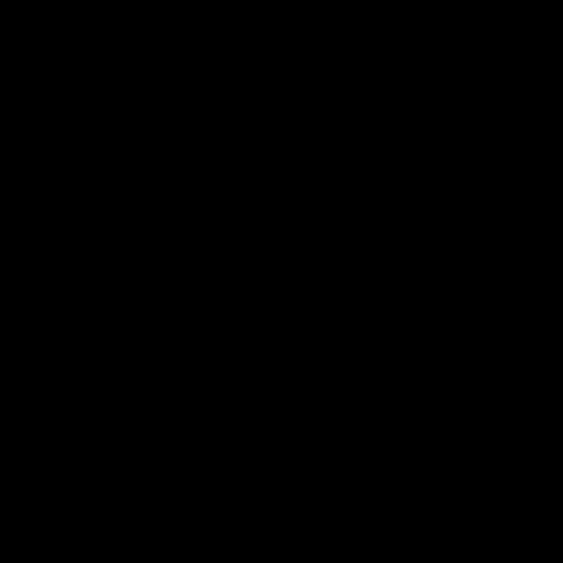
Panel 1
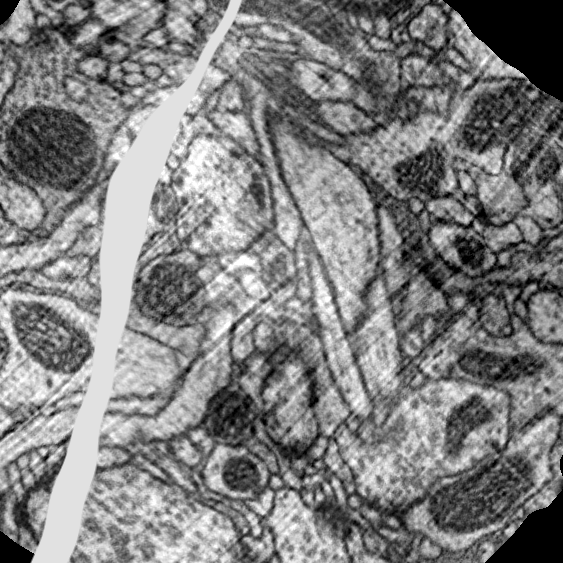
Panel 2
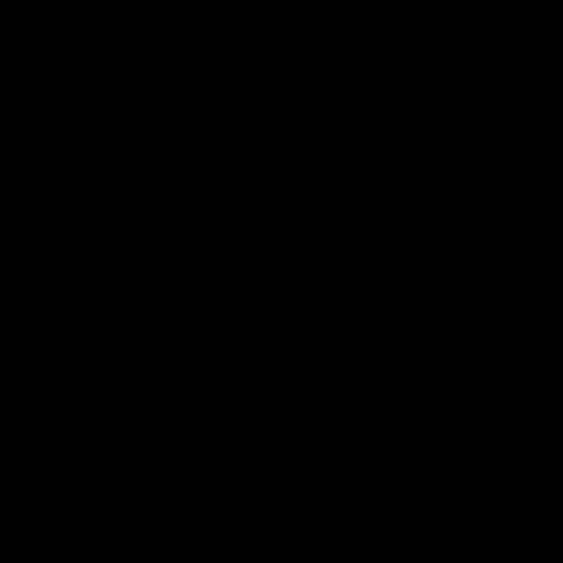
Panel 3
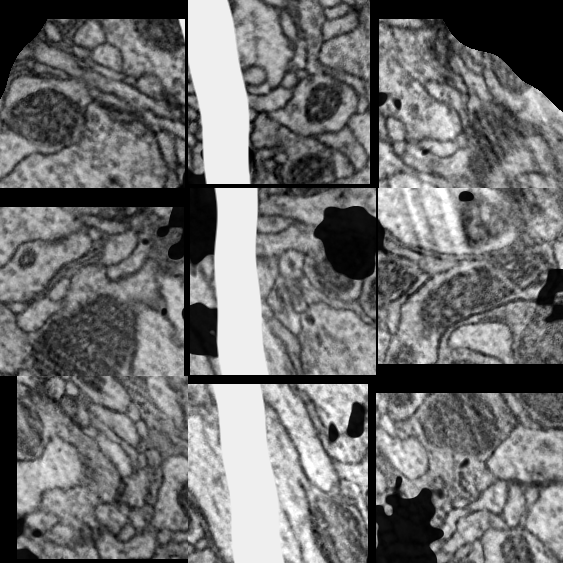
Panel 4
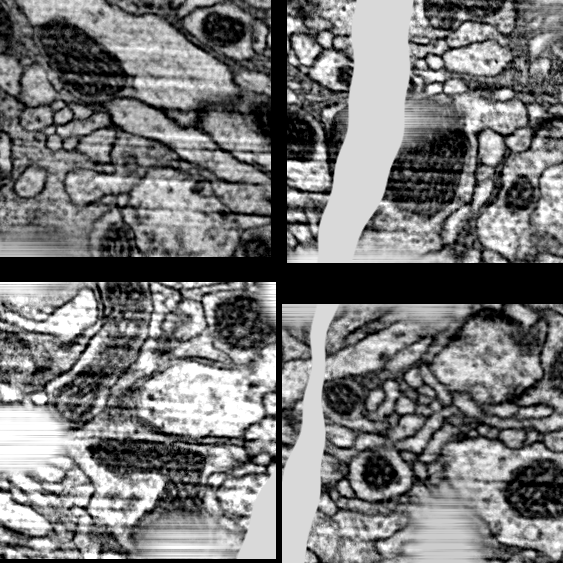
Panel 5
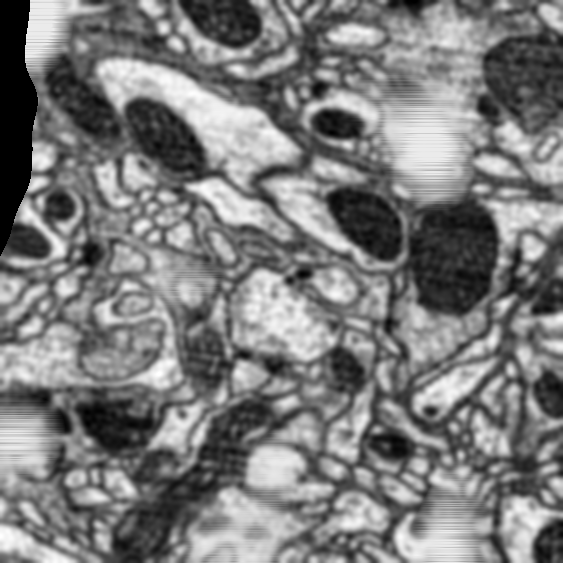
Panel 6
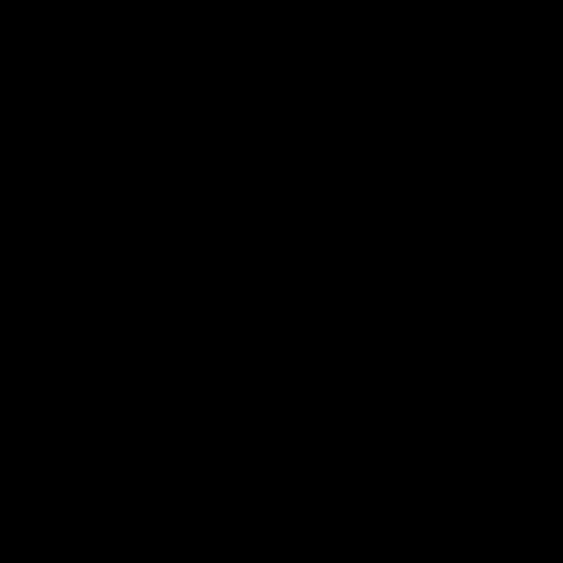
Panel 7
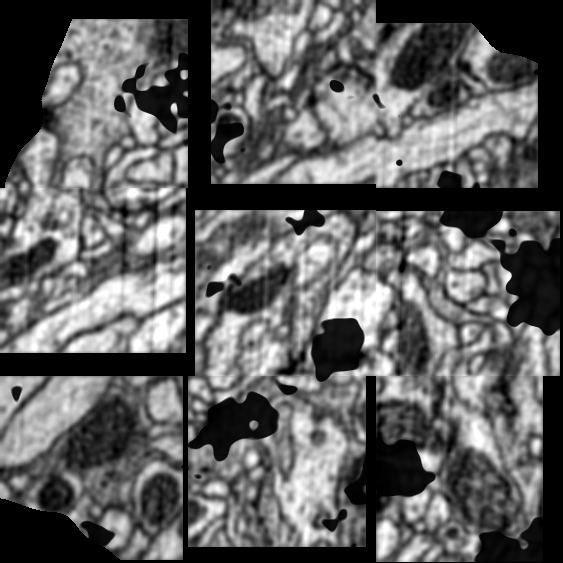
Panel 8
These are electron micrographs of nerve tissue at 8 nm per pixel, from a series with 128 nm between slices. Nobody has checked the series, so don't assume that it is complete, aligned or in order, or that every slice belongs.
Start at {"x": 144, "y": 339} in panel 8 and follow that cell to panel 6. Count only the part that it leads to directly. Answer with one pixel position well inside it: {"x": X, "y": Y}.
{"x": 235, "y": 210}

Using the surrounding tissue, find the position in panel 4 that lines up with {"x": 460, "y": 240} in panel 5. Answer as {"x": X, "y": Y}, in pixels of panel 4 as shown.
{"x": 112, "y": 249}

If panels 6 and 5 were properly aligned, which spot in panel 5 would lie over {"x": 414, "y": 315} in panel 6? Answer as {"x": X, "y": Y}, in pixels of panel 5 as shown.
{"x": 379, "y": 227}

